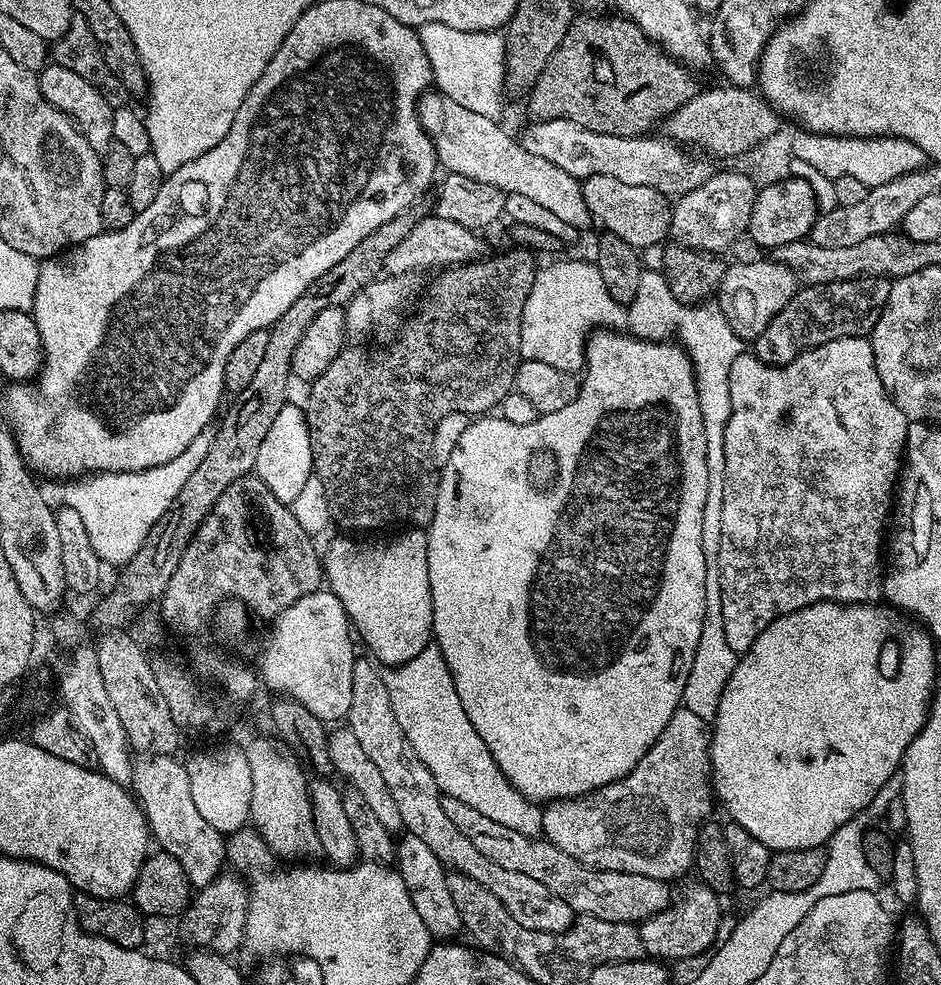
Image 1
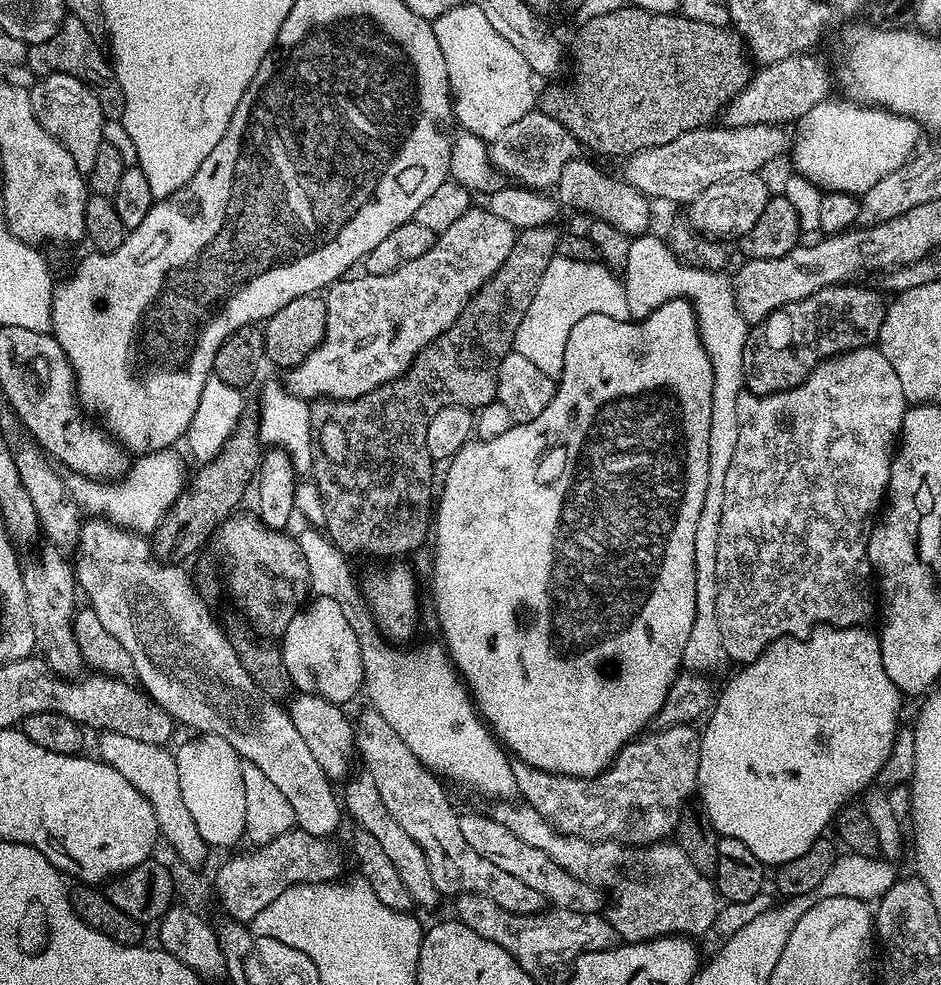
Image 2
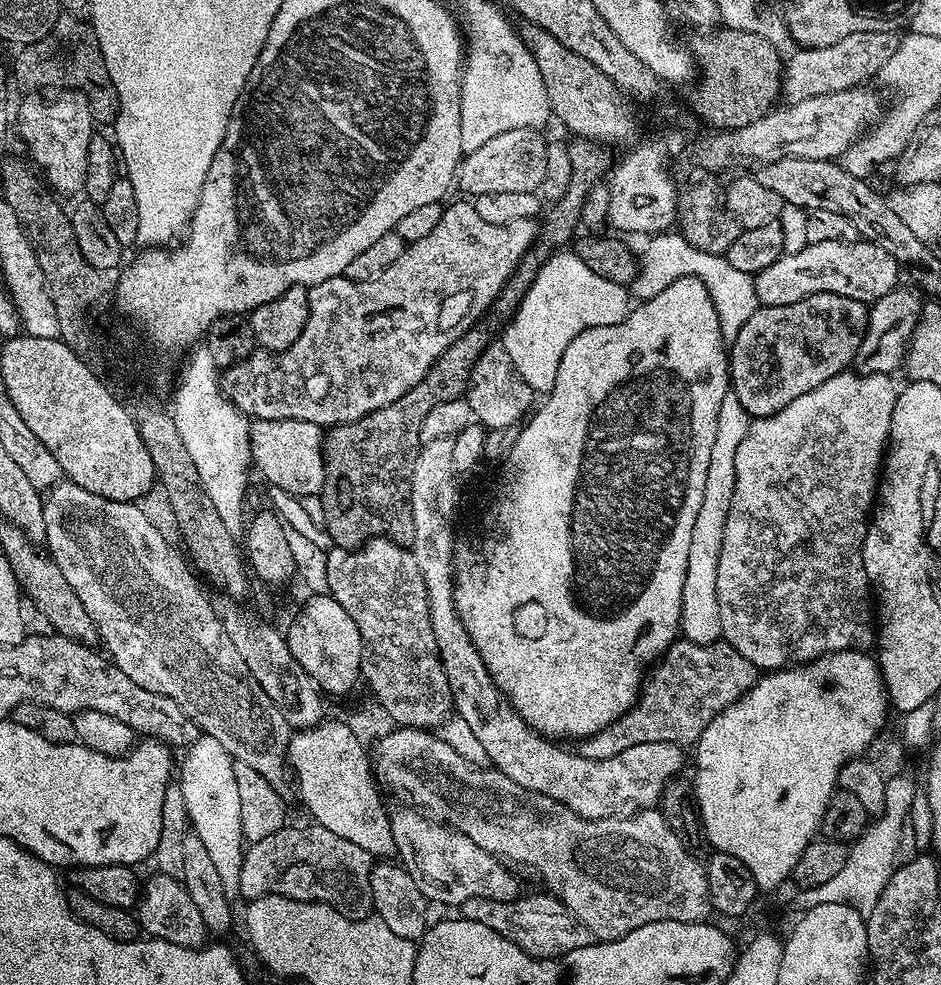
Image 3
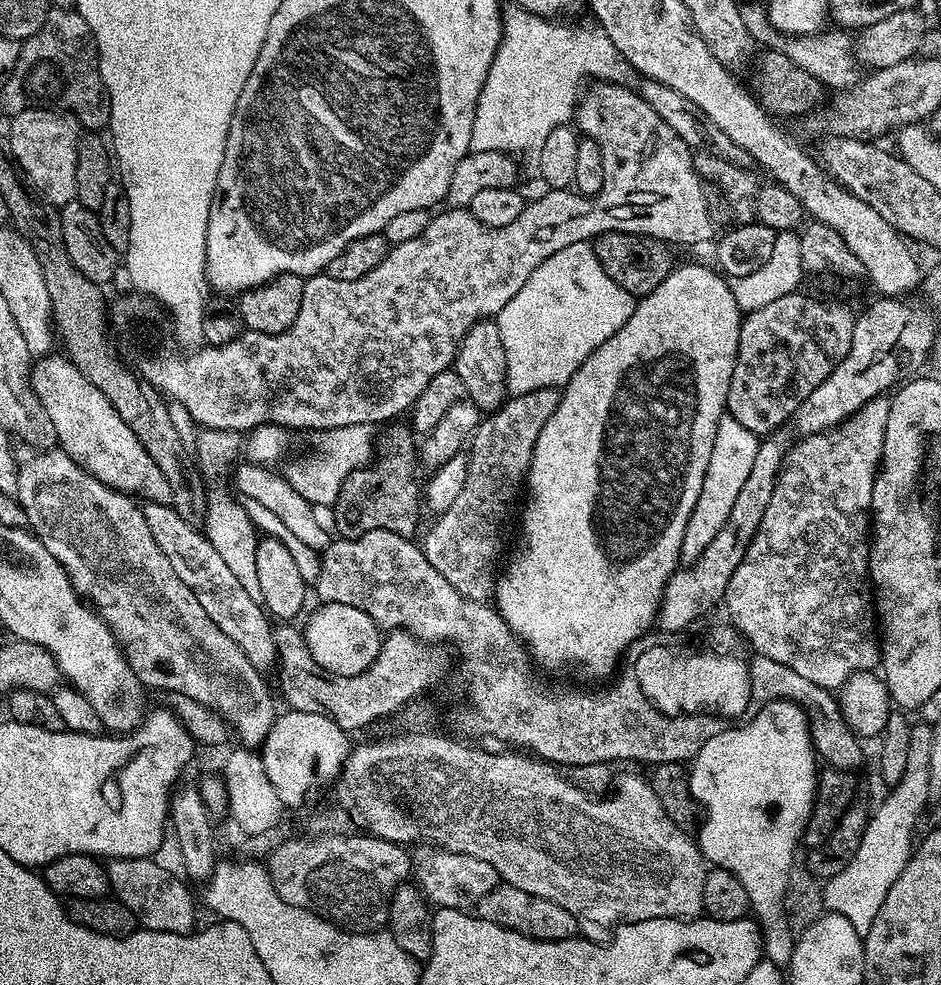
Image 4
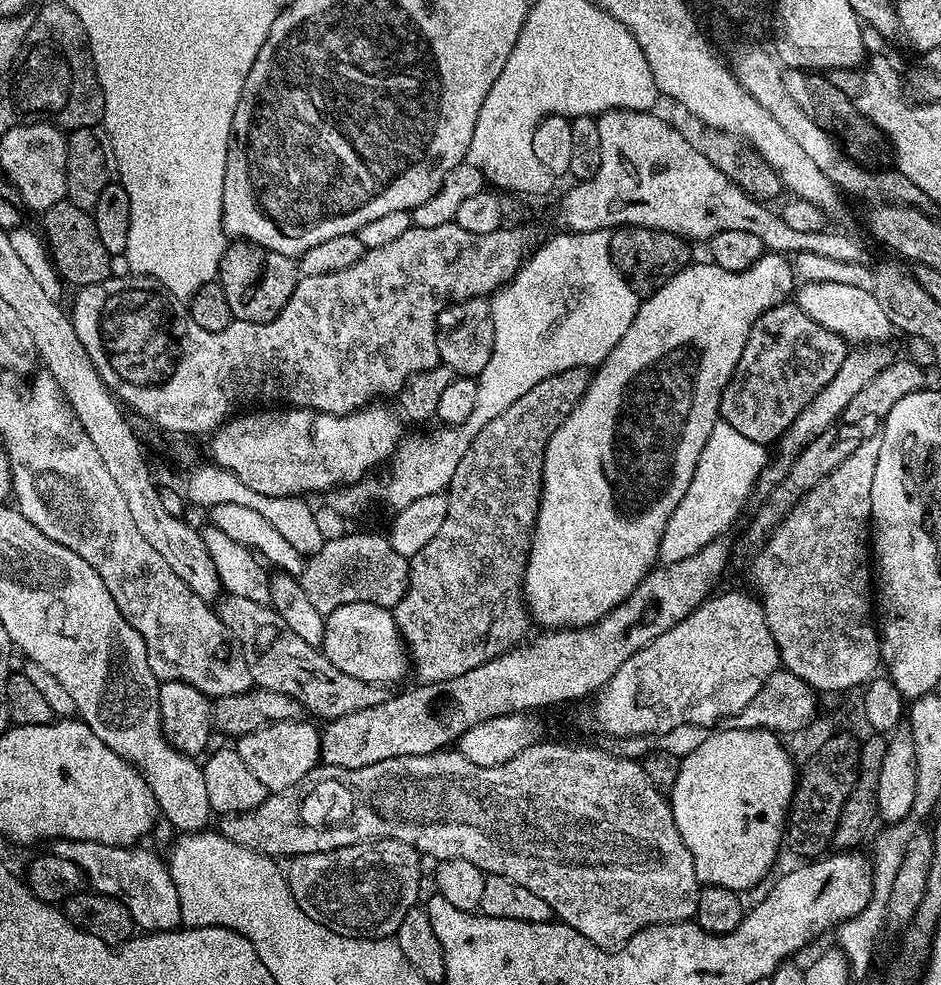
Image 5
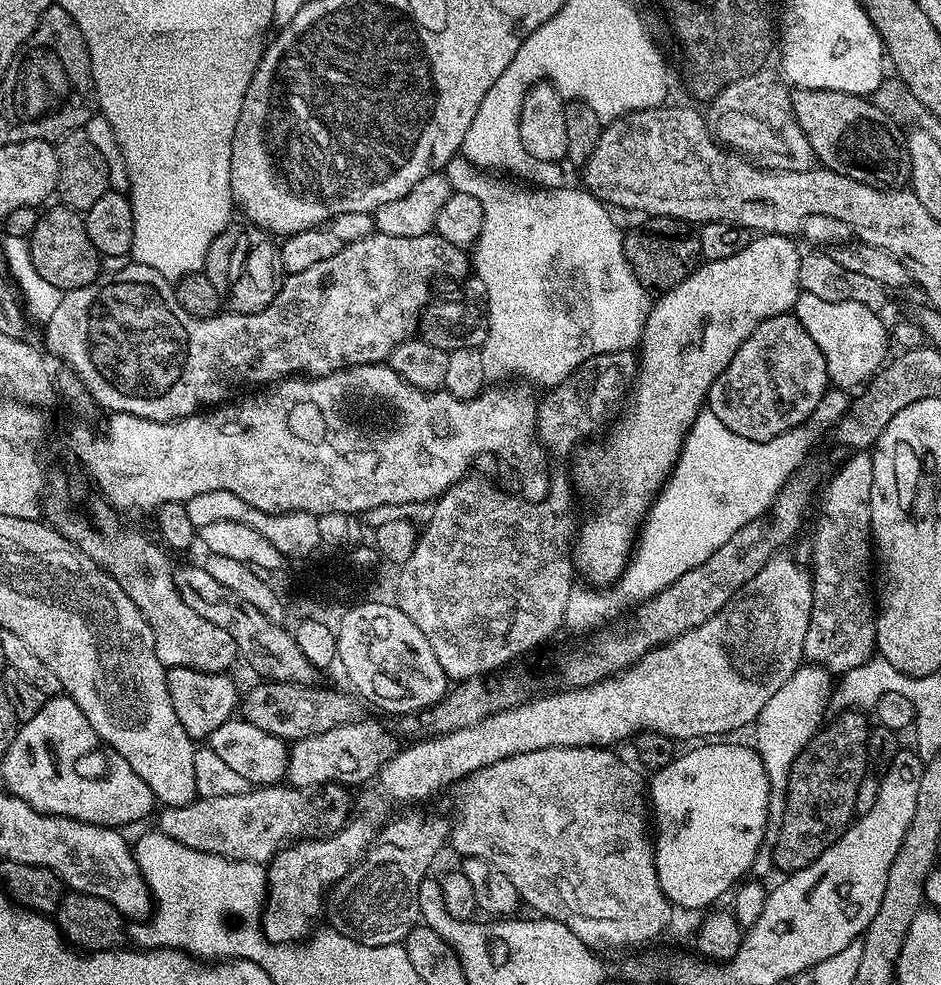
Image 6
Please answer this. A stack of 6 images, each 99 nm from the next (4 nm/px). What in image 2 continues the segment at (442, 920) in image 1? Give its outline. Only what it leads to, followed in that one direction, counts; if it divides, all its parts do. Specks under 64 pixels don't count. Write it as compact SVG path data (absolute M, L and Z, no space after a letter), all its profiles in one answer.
M360 774L357 780L351 780L347 781L349 784L345 786L344 794L342 790L342 804L347 815L349 812L360 823L357 825L363 831L374 834L374 838L386 853L386 858L394 862L394 870L398 870L398 875L402 878L402 886L410 890L410 898L417 909L432 908L436 903L441 903L442 897L436 891L434 878L430 878L430 866L426 862L426 854L422 846L418 846L418 842L414 842L414 838L410 838L410 834L406 834L406 830L398 826L398 822L394 822L390 810L386 810L386 802L382 802L382 794L378 794L378 786L374 786L374 782L367 774Z

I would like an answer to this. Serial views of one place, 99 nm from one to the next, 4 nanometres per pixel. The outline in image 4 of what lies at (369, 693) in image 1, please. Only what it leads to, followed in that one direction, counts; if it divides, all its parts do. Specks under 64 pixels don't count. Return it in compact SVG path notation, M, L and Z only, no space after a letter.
M420 846L411 853L411 875L416 876L415 883L421 893L436 908L458 908L468 910L475 906L479 900L496 885L501 883L500 875L490 866L490 862L482 862L473 856L463 856L445 848L435 846Z

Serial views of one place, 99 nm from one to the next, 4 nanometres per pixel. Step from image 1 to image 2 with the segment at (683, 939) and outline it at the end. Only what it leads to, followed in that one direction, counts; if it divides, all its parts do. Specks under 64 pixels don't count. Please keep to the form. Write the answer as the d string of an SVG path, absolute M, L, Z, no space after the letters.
M500 802L495 808L494 817L498 823L506 826L506 830L518 834L522 842L530 842L530 846L550 854L550 858L554 858L554 862L558 862L558 866L565 868L574 878L593 884L594 887L607 893L610 903L606 908L606 919L610 922L610 926L614 926L616 935L621 941L641 944L643 940L656 940L660 936L700 938L703 932L711 930L712 923L716 920L716 904L718 905L715 883L705 873L700 872L694 866L694 862L690 862L690 858L686 858L679 844L661 842L647 846L633 846L619 844L616 840L593 842L584 840L581 836L566 836L563 832L558 832L551 822L542 818L542 814L538 814L538 810L534 810L529 804Z

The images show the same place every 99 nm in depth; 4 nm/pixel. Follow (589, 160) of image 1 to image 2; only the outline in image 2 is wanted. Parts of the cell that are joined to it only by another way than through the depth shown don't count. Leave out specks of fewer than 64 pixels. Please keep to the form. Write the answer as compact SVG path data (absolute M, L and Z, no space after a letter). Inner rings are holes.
M533 110L527 112L518 122L506 126L490 144L490 159L497 173L503 174L509 181L525 188L548 190L555 185L558 174L566 162L577 159L582 145L562 122L550 118L546 113ZM751 124L750 126L709 126L695 128L686 134L678 134L674 142L666 146L654 146L641 152L633 152L623 161L625 184L656 200L673 200L681 206L687 205L702 190L714 186L714 182L729 180L731 176L741 176L751 172L759 173L771 160L787 153L790 148L790 132L778 124Z

